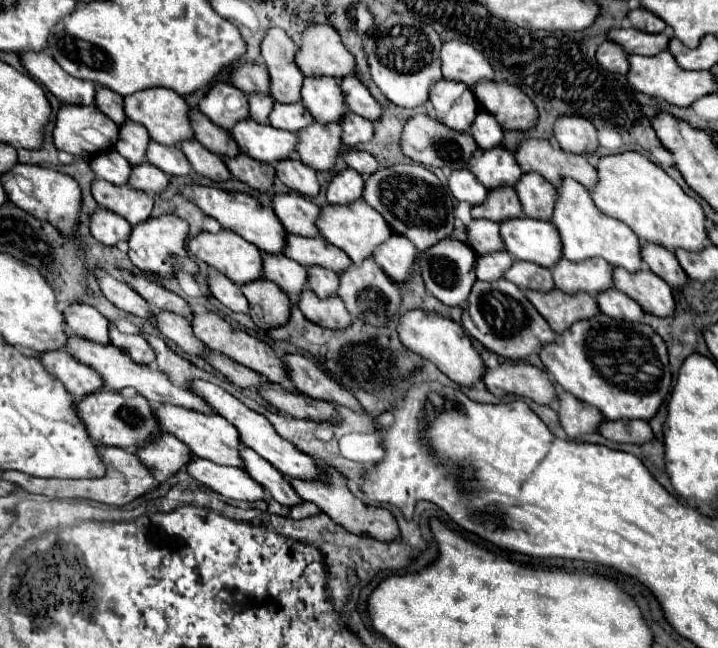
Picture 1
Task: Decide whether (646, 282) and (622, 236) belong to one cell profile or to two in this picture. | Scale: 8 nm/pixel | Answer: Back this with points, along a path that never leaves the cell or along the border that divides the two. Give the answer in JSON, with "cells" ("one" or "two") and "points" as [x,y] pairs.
{"cells":"two","points":[[614,267],[624,268],[624,271],[629,272],[640,272],[642,271],[642,269],[645,268]]}

